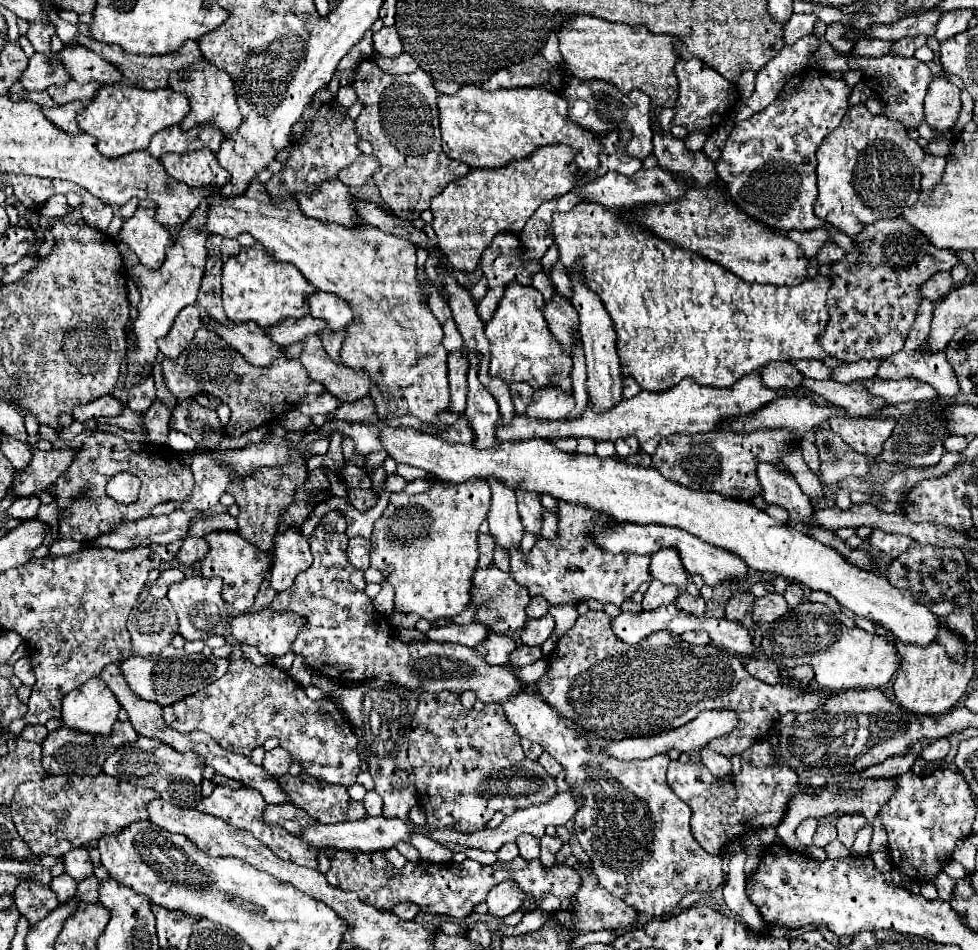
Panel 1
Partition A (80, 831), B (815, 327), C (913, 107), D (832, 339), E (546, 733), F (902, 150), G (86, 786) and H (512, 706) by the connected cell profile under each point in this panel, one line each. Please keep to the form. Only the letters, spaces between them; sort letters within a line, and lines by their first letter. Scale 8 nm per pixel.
A G
B
C
D
E H
F

